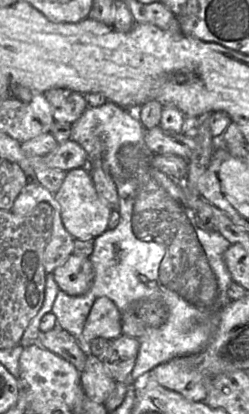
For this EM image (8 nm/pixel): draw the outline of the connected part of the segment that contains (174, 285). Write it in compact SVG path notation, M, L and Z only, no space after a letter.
M112 101L98 107L88 106L80 118L72 123L70 139L79 143L88 155L93 150L95 137L100 138L105 144L106 167L119 195L117 209L120 212L120 222L114 229L106 230L94 239L94 250L90 260L95 276L86 293L79 296L68 295L60 290L53 274L46 274L43 305L26 328L19 344L23 347L37 344L41 332L41 319L50 312L56 315L57 327L66 330L78 340L94 302L100 297L111 299L121 314L140 299L160 300L168 309L167 319L159 327L148 328L138 339L140 347L131 374L133 380L175 357L201 353L217 326L219 313L231 302L228 287L233 282L223 258L225 251L231 246L230 242L217 230L200 227L196 211L187 204L184 189L152 165L154 153L145 143L145 130L134 111L127 111Z

